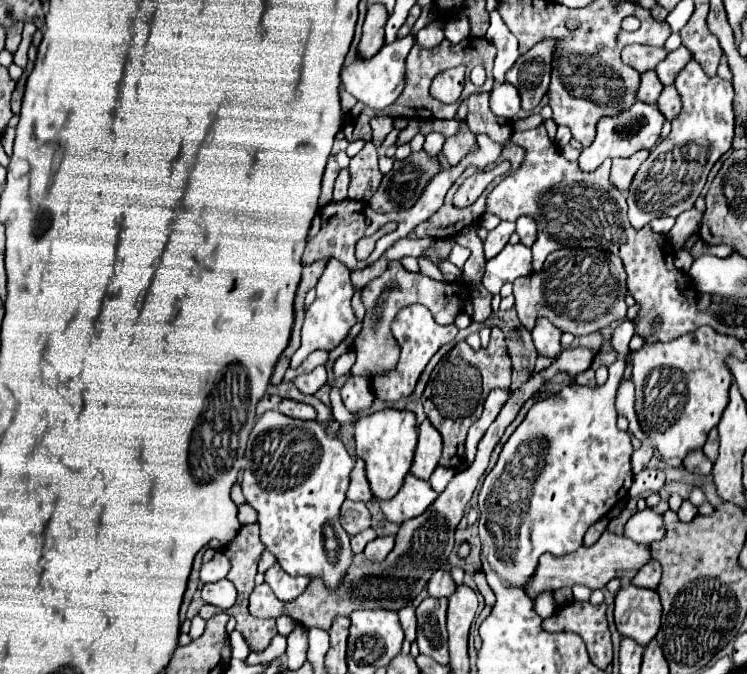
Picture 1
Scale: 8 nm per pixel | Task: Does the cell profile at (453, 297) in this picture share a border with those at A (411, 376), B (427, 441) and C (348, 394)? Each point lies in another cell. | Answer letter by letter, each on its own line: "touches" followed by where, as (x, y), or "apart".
A: touches (396, 340)
B: apart
C: touches (359, 375)

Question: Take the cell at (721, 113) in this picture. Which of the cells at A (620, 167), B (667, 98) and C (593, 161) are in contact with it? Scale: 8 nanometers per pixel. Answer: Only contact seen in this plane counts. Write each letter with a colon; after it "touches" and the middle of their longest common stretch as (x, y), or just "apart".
A: touches (636, 171)
B: touches (680, 101)
C: touches (654, 145)

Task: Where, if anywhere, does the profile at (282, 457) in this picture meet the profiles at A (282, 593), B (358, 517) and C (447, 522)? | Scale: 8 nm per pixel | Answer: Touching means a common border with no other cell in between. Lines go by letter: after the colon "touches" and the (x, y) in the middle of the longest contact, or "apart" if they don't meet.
A: touches (289, 573)
B: touches (340, 522)
C: touches (341, 579)

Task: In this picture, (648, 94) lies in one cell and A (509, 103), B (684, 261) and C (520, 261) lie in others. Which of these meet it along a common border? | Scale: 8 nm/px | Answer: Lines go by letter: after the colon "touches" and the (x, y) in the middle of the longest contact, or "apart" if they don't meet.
A: apart
B: apart
C: apart

